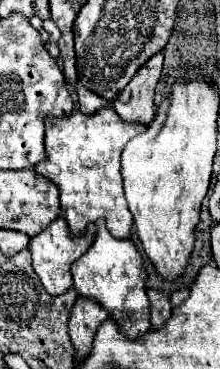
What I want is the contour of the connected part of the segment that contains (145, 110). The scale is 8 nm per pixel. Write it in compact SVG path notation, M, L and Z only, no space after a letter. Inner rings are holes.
M164 51L156 53L152 59L148 59L136 77L124 87L124 91L116 97L112 107L124 121L138 121L142 125L148 125L154 117L154 87L160 79L162 71L162 59Z

